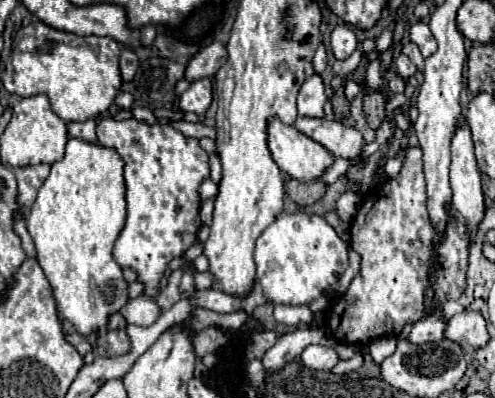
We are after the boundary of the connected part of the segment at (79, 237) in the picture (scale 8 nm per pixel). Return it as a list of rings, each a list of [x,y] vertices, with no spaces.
[[[70,138],[64,158],[52,164],[26,218],[38,250],[38,264],[54,290],[60,318],[84,336],[100,332],[108,318],[128,302],[128,284],[112,258],[114,240],[126,220],[124,192],[122,156],[98,142]]]

